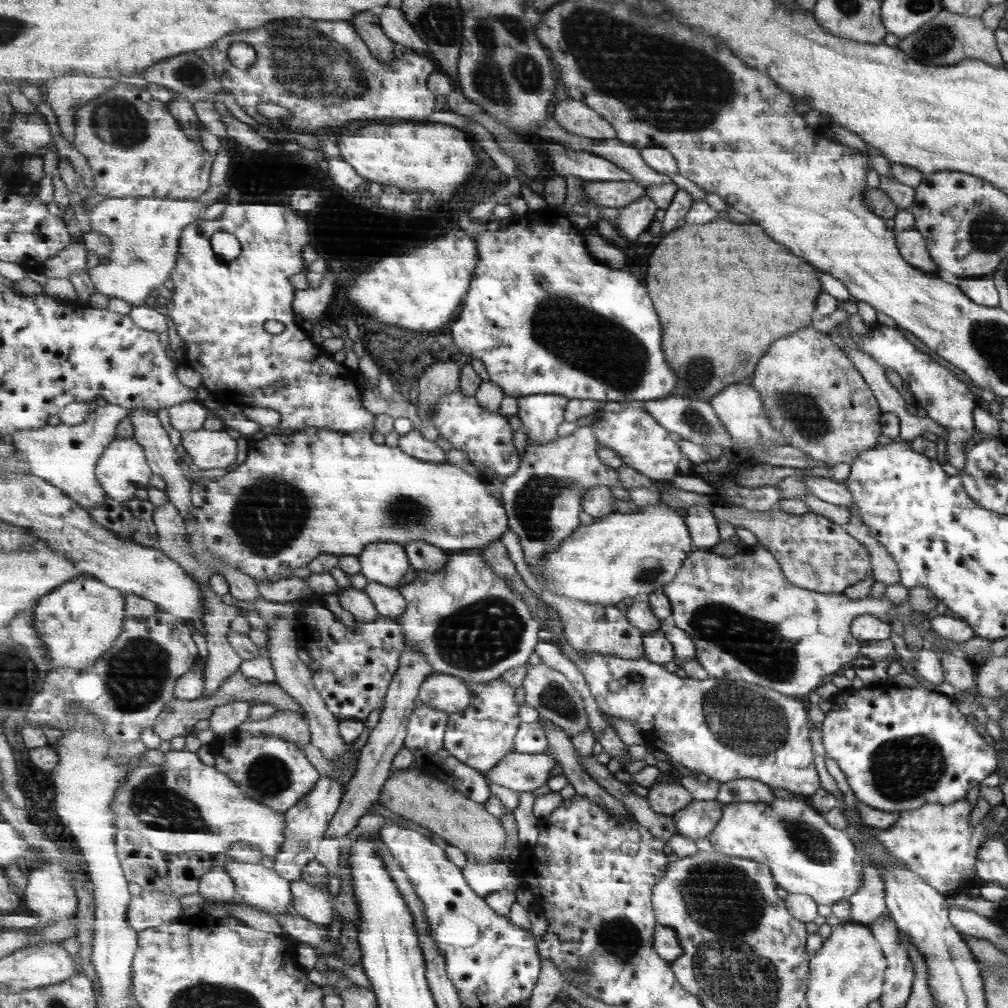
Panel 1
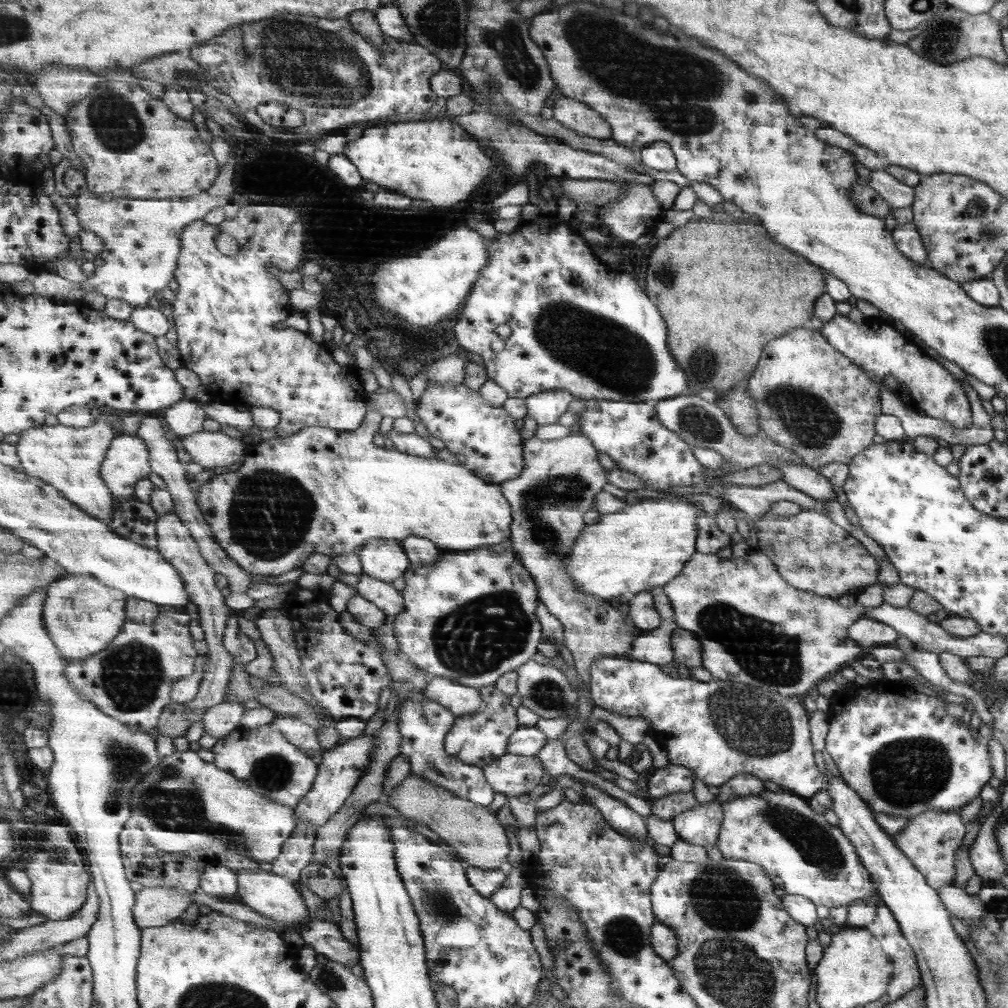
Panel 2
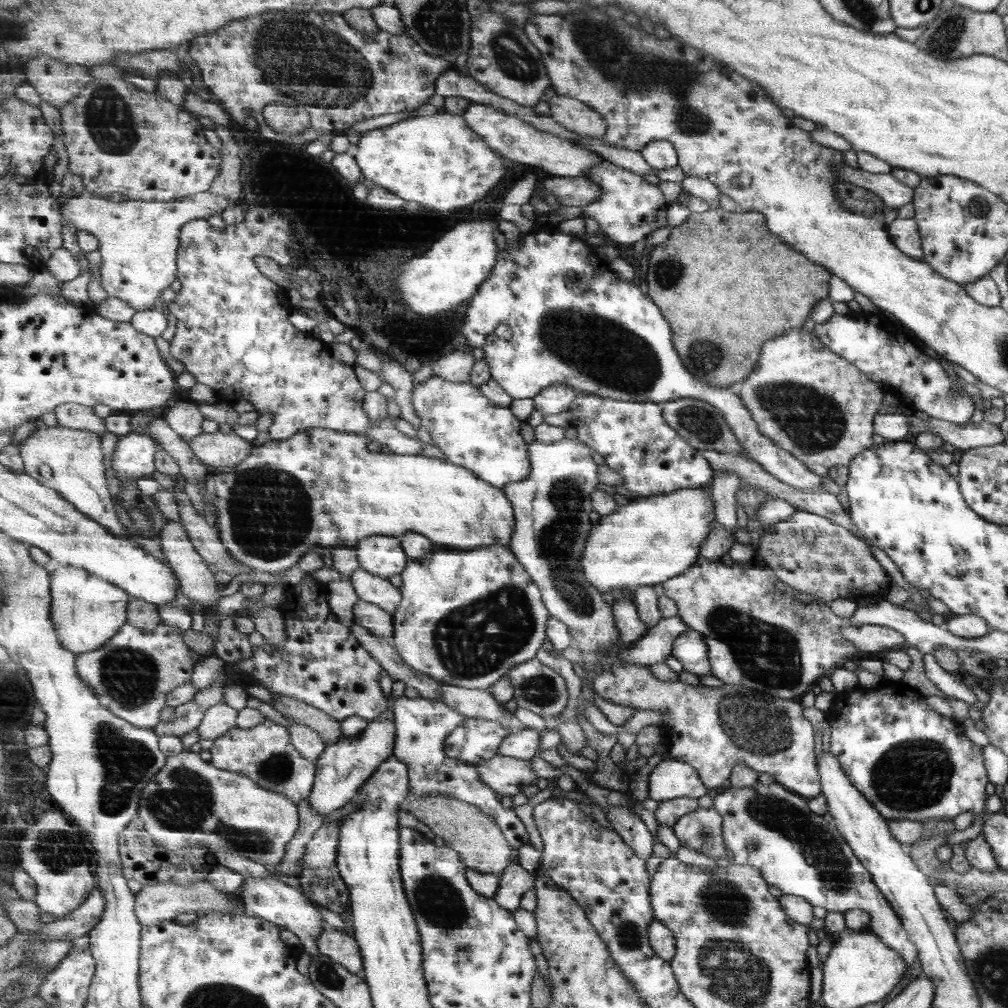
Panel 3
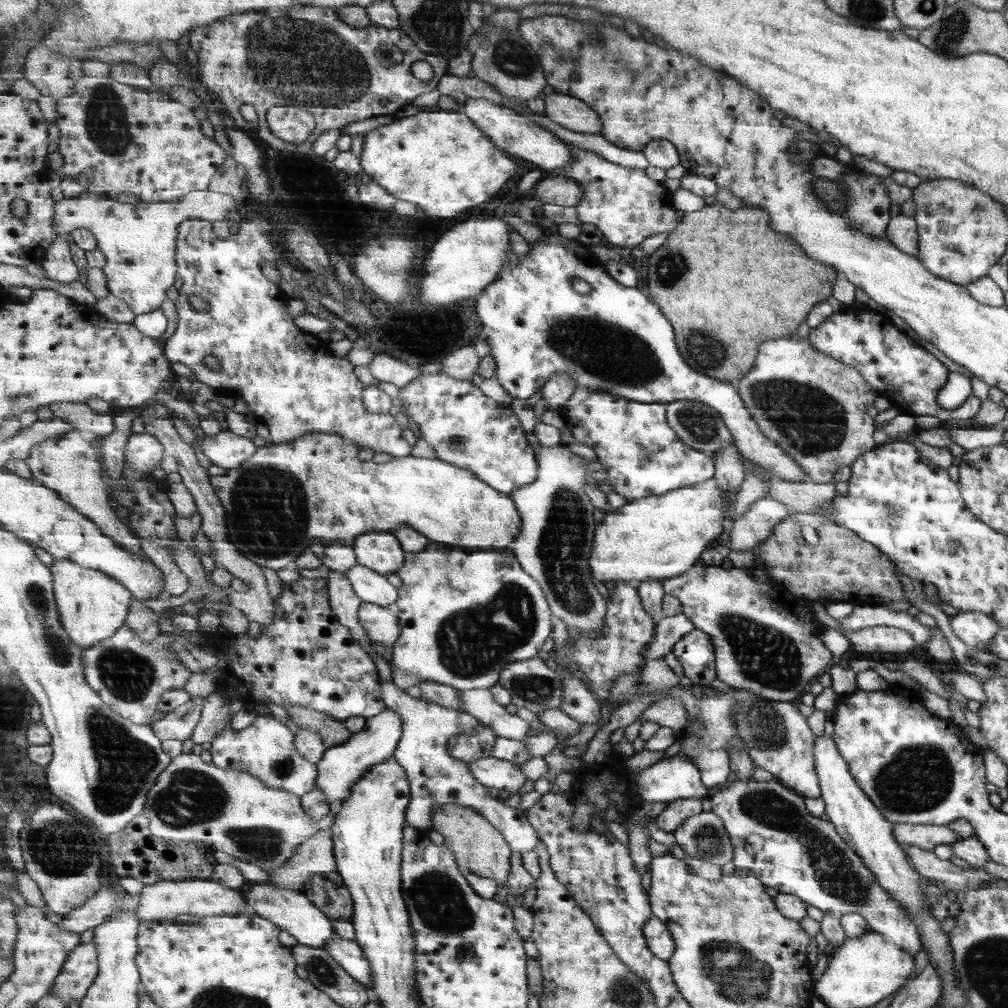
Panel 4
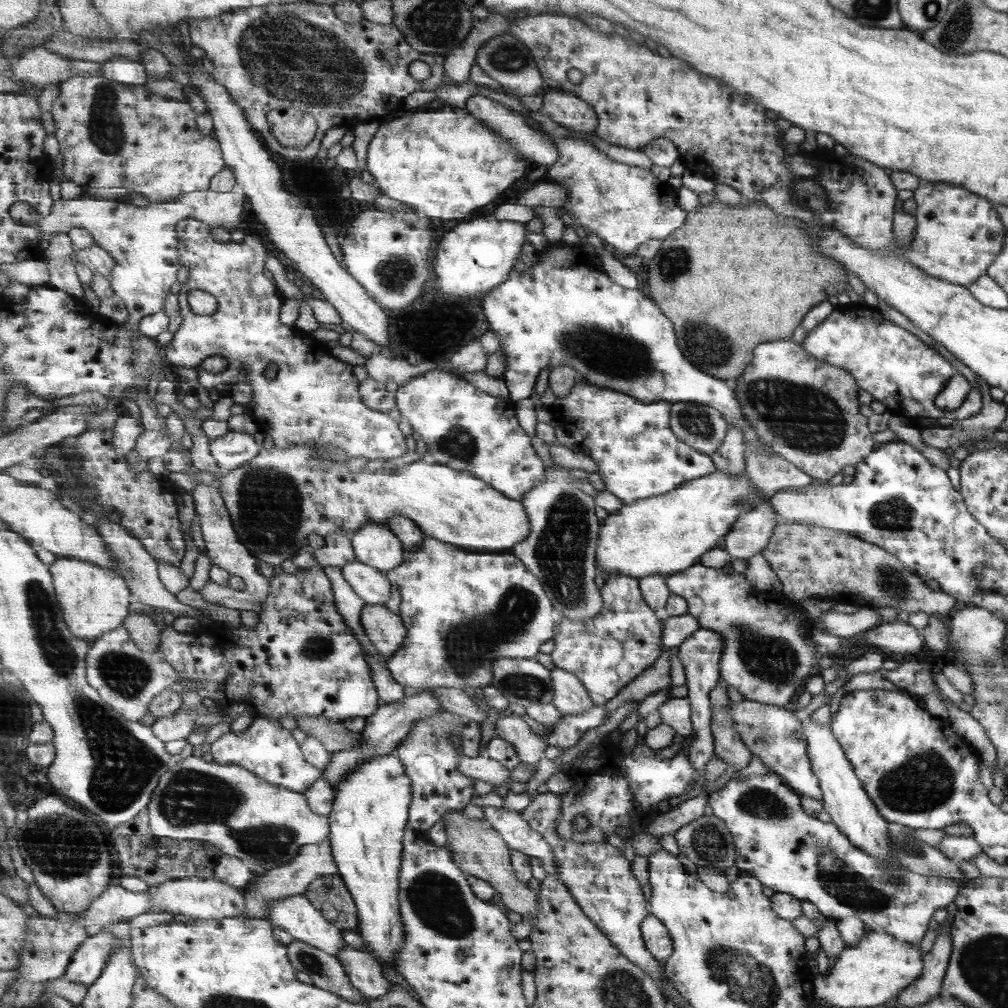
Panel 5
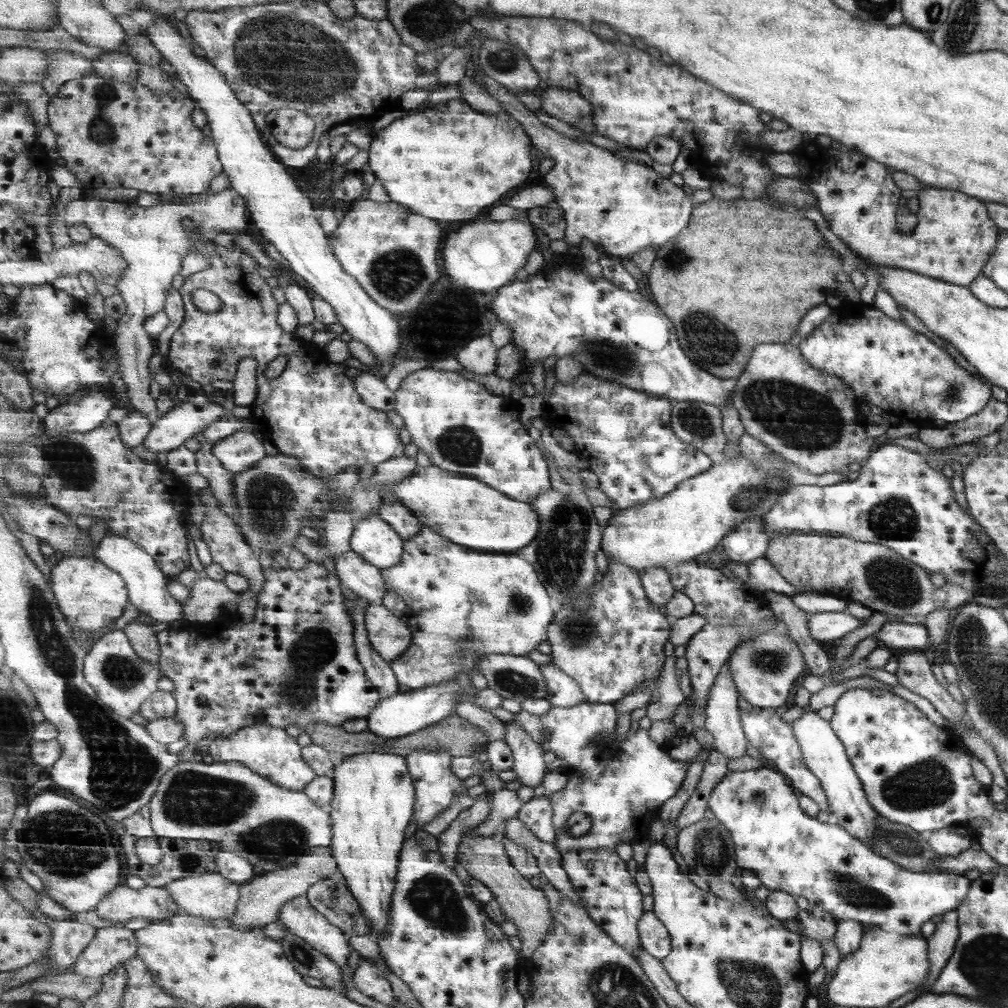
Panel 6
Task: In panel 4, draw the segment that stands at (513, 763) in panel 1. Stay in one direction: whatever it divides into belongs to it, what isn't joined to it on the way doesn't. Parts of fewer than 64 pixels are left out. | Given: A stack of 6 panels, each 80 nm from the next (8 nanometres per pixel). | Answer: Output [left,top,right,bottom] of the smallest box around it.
[469,756,527,794]

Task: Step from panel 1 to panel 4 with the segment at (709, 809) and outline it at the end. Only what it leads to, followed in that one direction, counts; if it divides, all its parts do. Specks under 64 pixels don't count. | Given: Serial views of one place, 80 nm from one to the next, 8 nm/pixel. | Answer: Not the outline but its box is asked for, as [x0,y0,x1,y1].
[674,810,734,866]

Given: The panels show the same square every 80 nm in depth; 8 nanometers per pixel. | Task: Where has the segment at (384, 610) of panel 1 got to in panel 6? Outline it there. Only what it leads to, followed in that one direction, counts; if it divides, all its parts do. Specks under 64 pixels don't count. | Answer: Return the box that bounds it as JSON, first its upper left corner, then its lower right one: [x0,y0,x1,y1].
[336,549,388,604]

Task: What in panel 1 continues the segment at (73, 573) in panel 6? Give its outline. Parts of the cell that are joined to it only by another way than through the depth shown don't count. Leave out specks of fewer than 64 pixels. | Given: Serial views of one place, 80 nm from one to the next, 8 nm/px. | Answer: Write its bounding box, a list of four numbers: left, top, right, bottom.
[34,574,125,670]

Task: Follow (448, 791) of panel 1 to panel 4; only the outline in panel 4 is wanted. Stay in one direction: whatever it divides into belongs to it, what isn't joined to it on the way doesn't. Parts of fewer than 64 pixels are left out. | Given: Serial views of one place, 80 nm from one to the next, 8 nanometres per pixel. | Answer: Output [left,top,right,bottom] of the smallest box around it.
[432,804,512,886]

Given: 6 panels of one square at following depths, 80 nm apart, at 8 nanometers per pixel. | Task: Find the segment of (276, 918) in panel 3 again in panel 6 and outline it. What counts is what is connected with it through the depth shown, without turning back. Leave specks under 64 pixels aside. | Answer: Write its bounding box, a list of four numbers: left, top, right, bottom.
[279,896,352,968]

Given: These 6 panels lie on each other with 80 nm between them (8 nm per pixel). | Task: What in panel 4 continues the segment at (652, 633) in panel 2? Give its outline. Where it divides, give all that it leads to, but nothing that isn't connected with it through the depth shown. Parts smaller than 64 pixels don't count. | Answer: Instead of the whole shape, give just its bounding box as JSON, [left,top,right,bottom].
[642,612,695,668]

